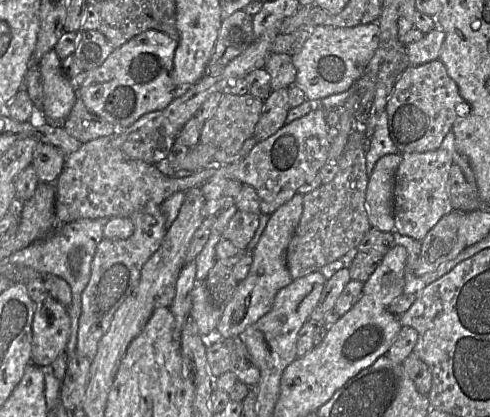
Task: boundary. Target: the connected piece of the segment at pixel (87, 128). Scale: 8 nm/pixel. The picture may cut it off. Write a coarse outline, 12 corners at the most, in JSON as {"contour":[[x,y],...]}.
{"contour":[[79,95],[64,128],[82,144],[118,131]]}

